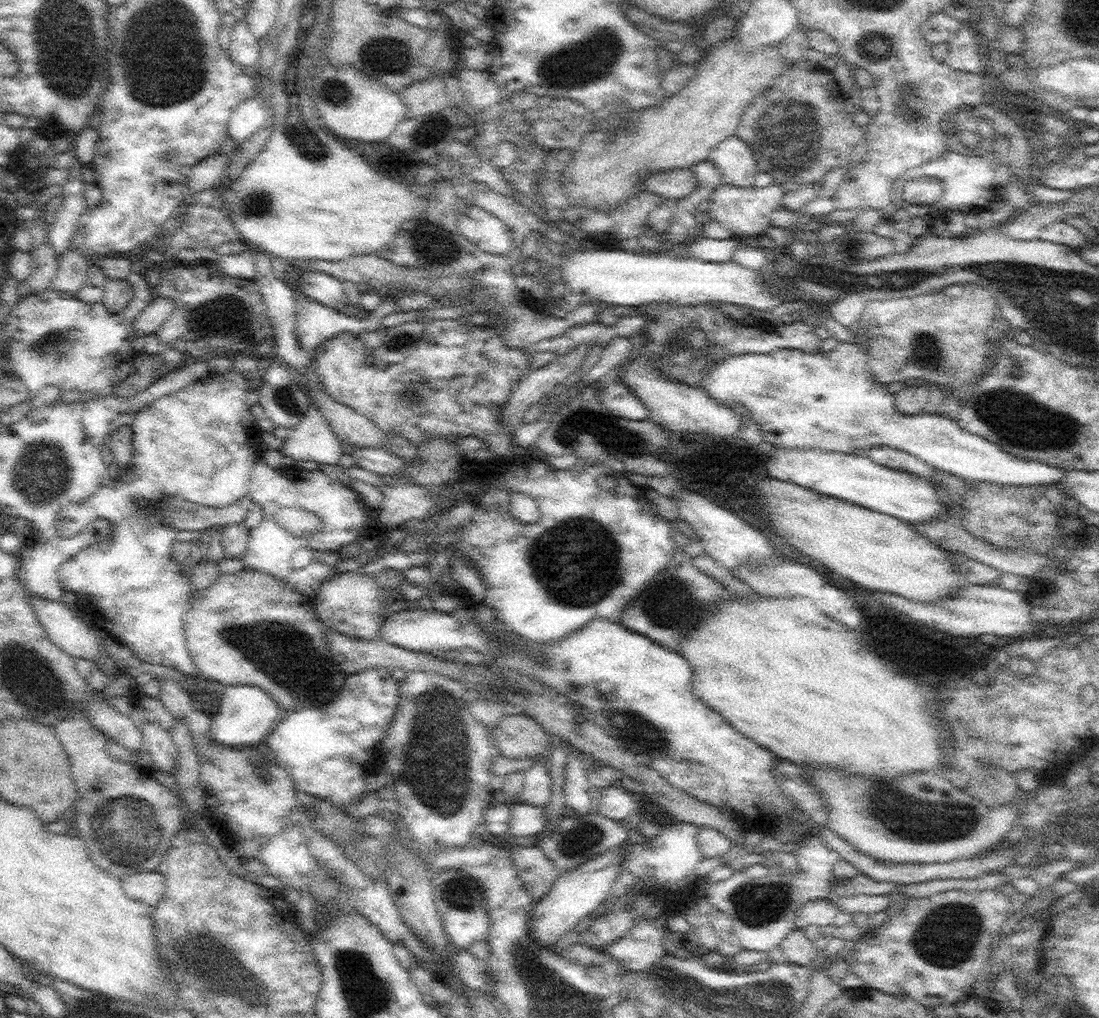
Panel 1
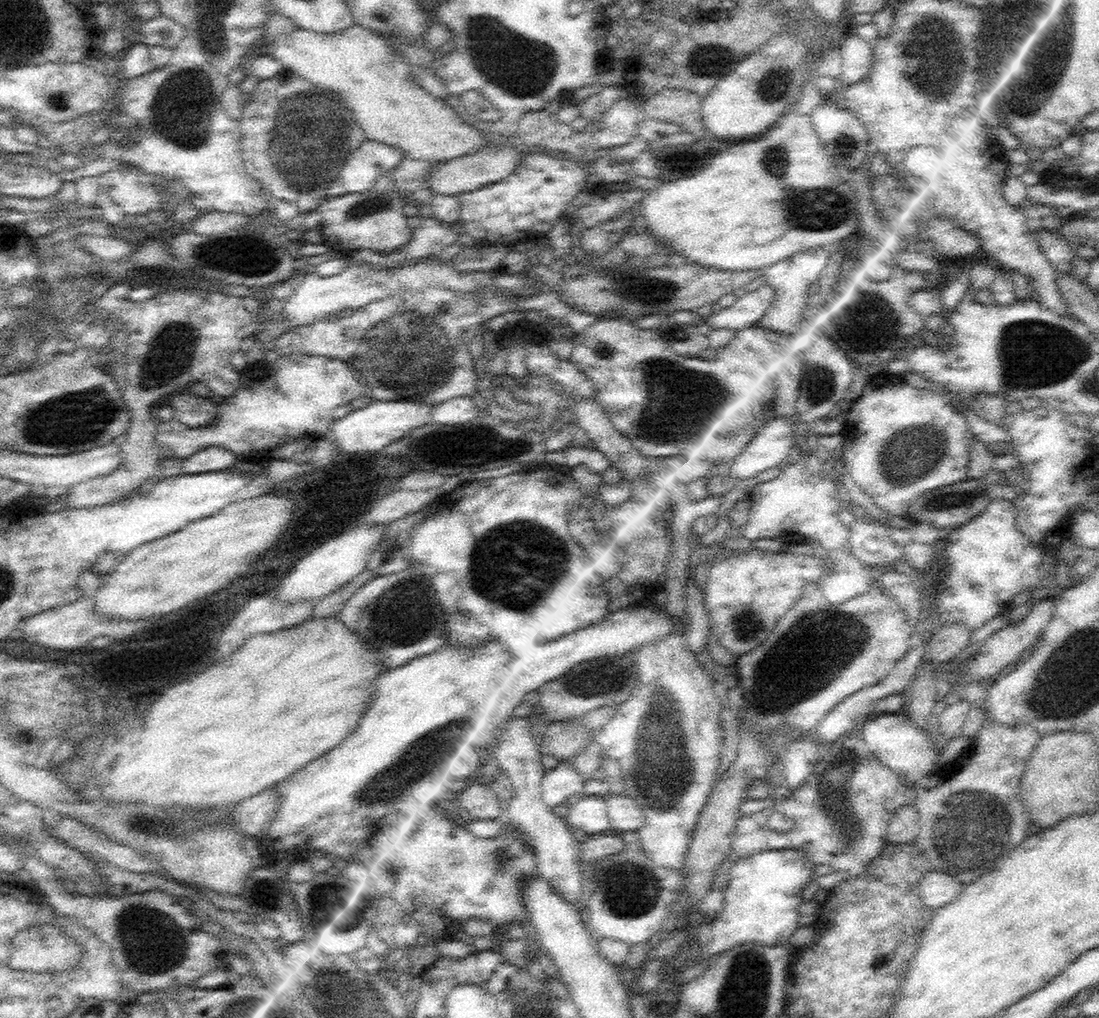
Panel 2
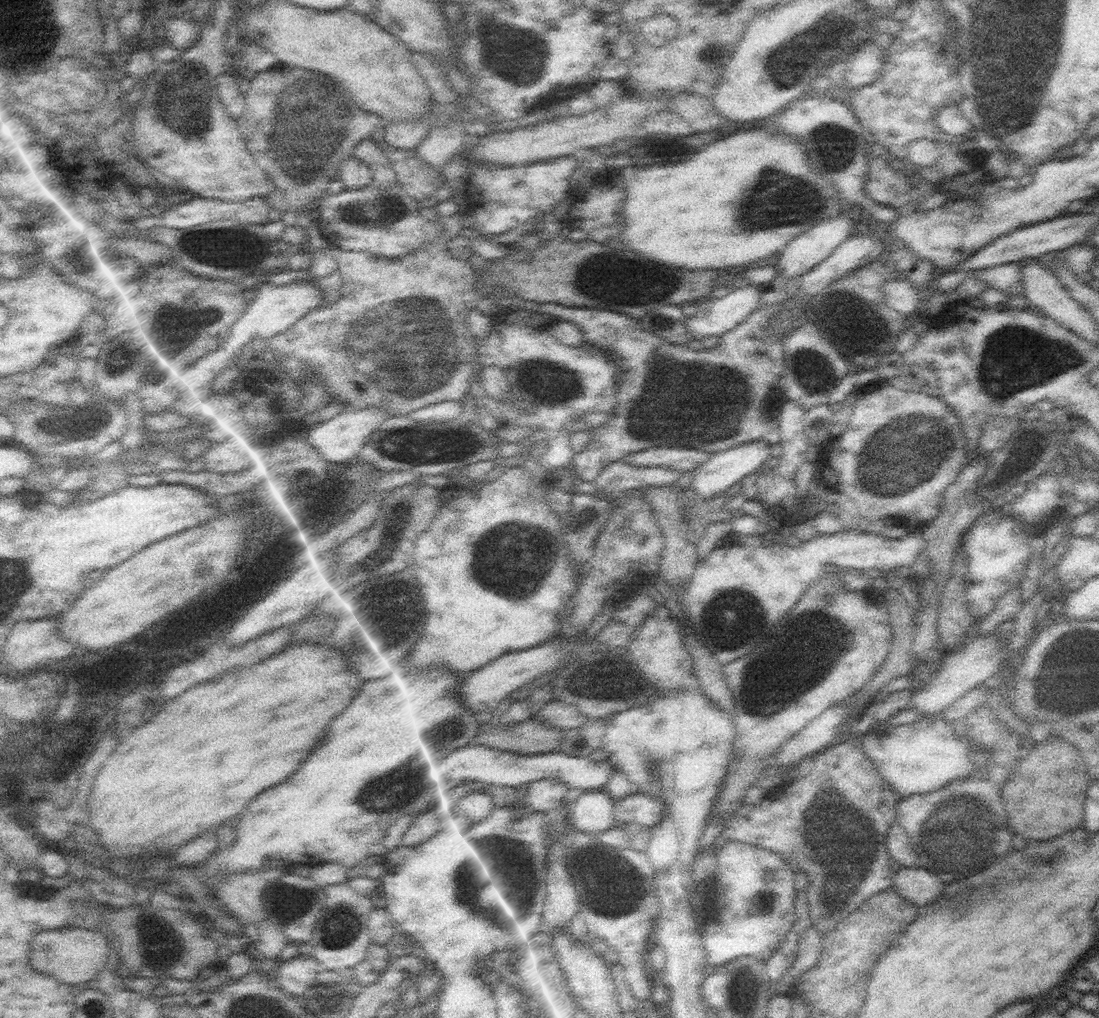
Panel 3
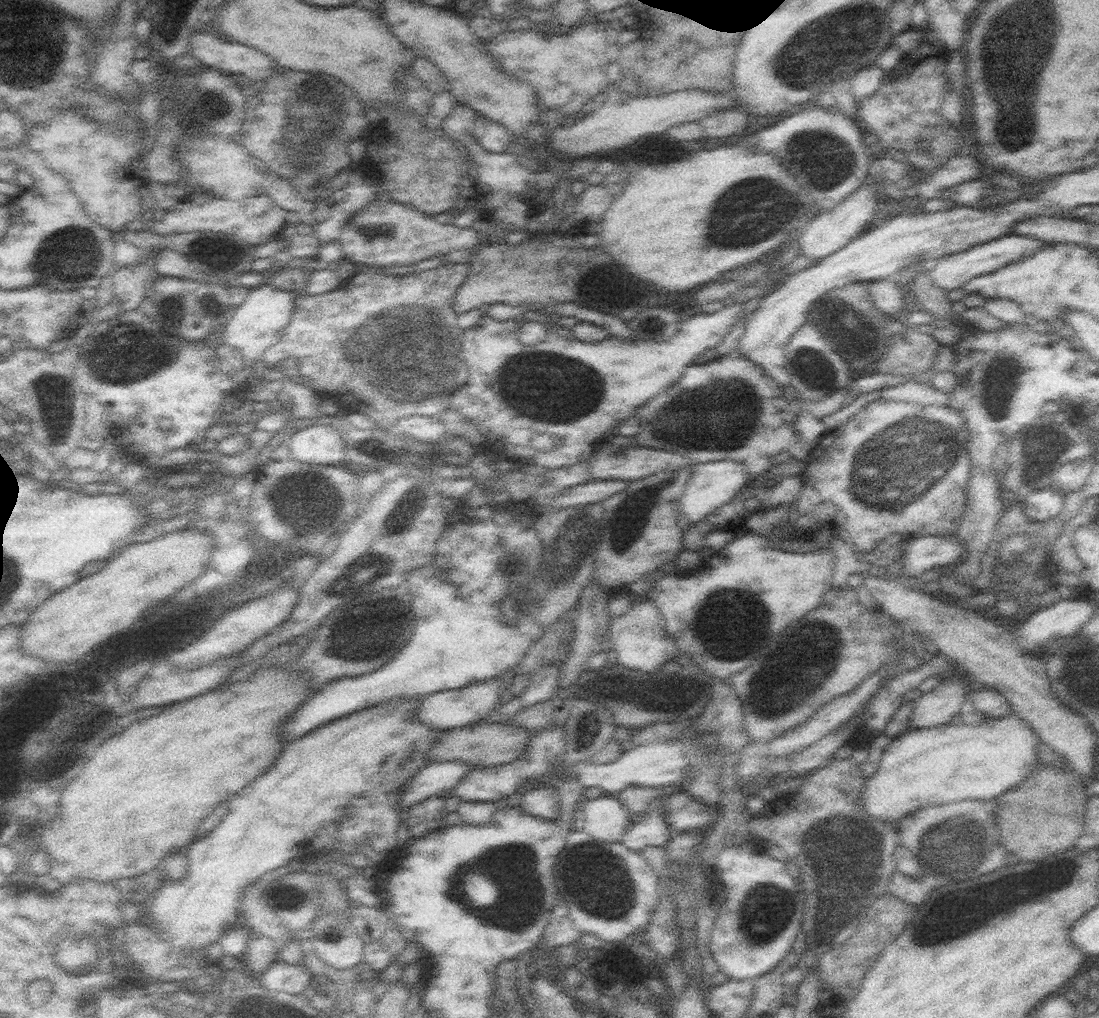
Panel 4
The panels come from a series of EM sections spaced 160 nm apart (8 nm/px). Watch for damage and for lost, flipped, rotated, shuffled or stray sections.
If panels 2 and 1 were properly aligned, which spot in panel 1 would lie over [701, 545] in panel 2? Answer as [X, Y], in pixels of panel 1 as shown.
[400, 548]

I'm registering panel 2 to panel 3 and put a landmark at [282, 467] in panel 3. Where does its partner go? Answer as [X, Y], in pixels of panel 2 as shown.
[283, 475]

